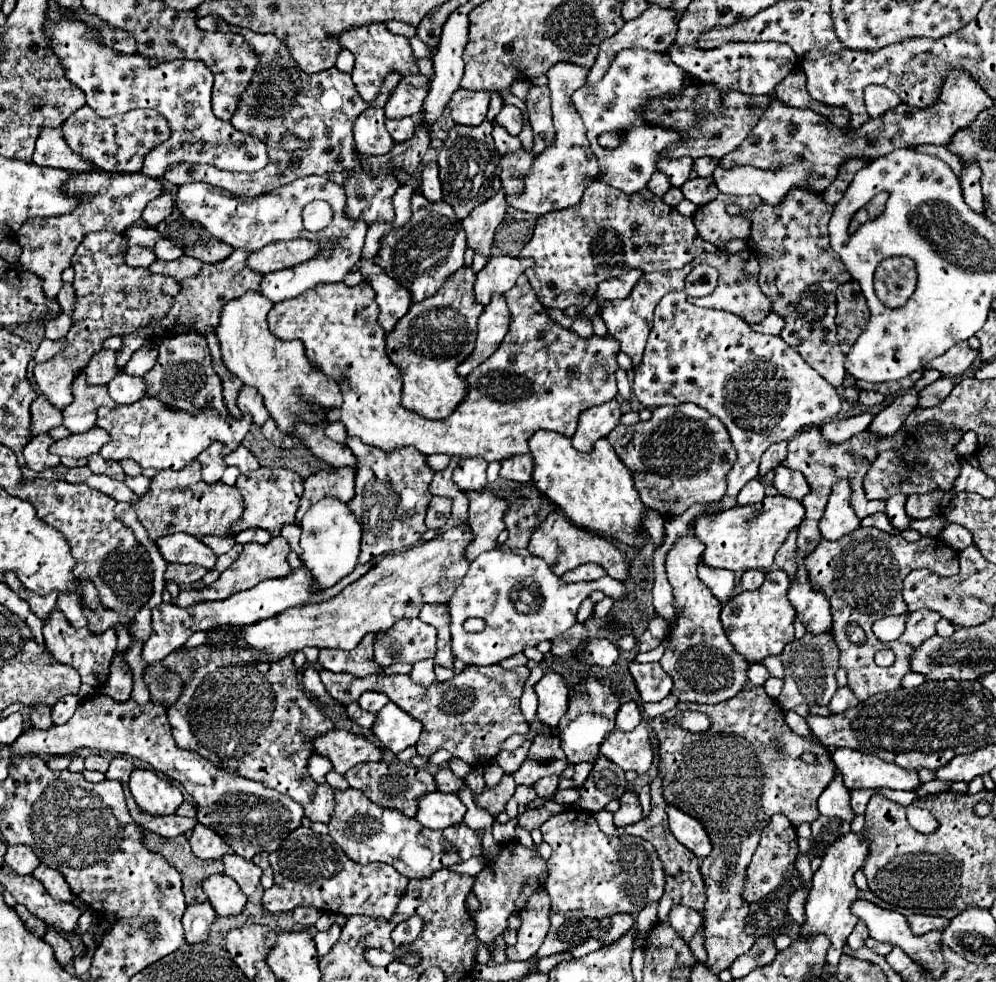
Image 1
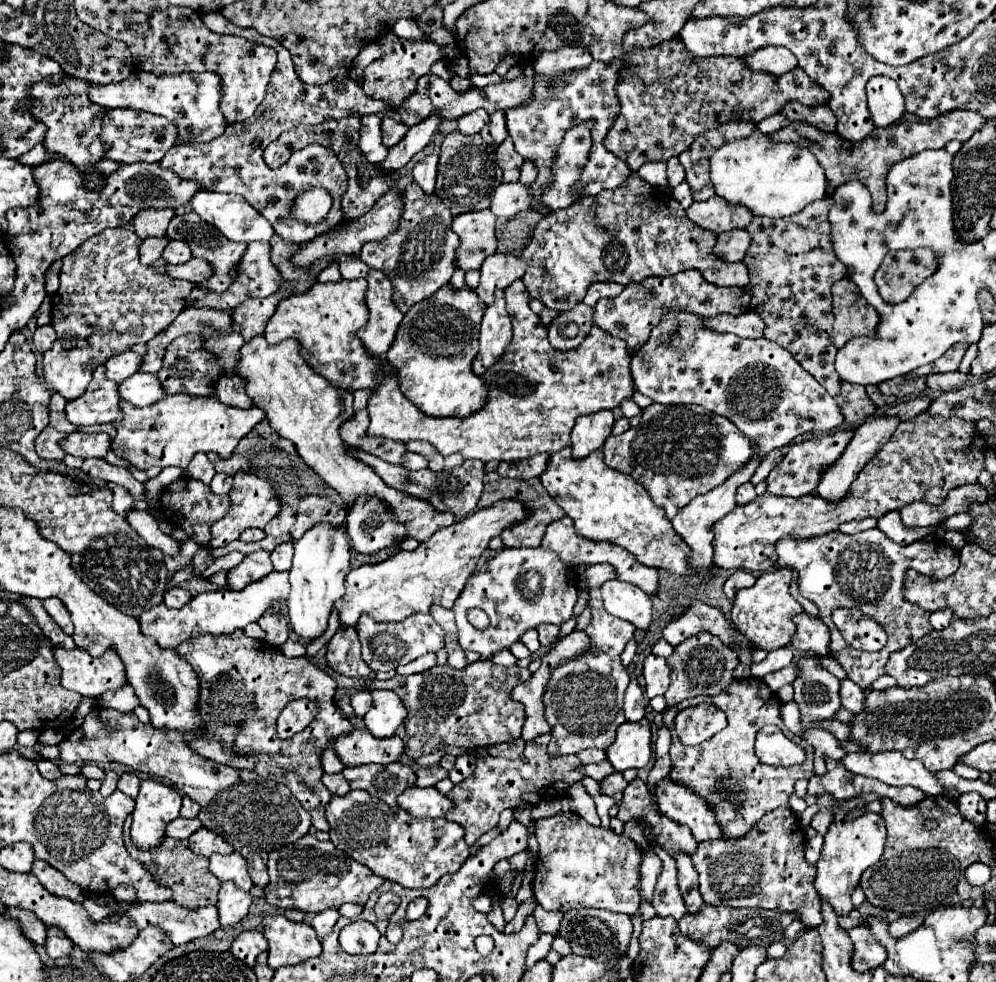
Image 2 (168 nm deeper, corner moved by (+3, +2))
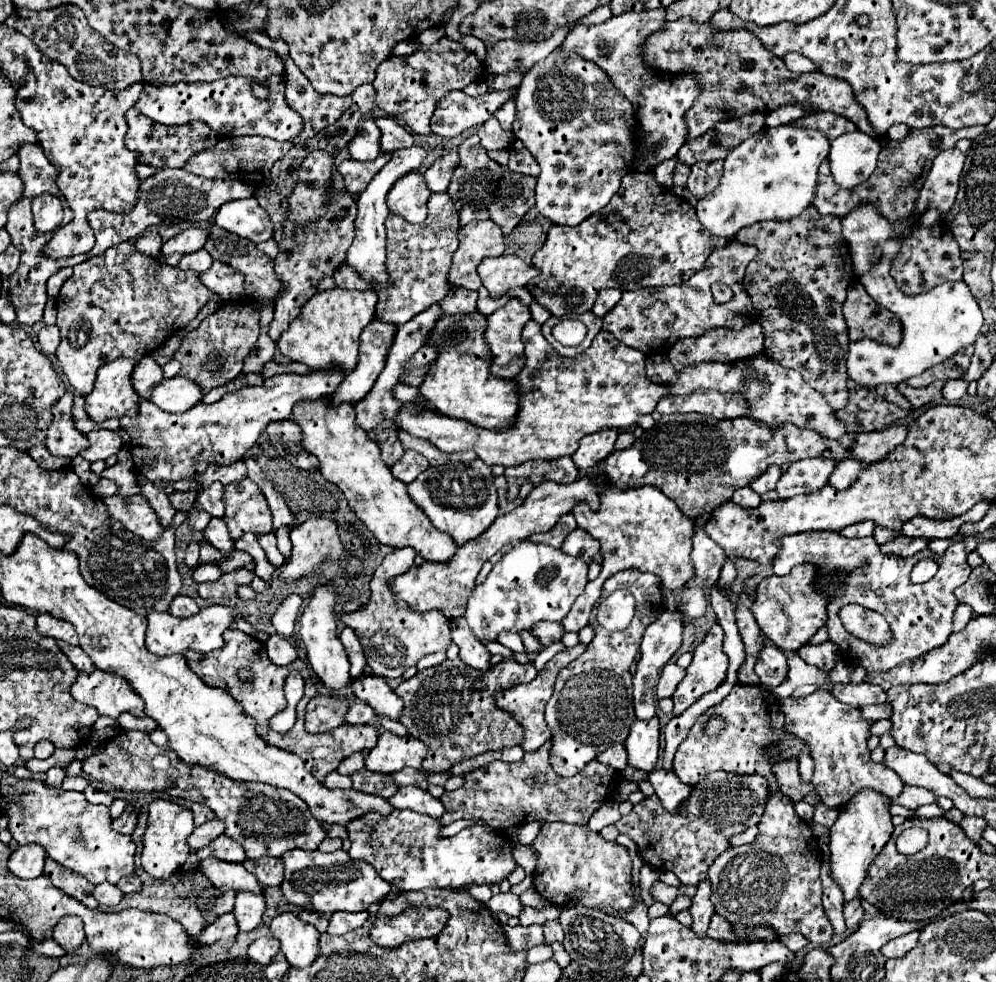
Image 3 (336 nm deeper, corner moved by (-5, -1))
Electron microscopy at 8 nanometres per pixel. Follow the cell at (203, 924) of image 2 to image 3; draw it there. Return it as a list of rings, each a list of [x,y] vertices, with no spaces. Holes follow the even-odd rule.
[[[225,913],[215,923],[211,923],[209,927],[205,927],[201,931],[201,937],[197,937],[197,943],[201,943],[201,945],[213,945],[219,939],[235,937],[237,933],[239,933],[239,929],[237,929],[237,921],[235,921],[233,913]]]

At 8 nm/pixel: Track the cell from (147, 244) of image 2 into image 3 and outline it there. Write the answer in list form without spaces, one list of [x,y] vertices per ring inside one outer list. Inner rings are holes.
[[[189,227],[185,231],[181,231],[177,237],[169,239],[161,253],[163,255],[171,255],[171,253],[193,253],[203,249],[203,245],[209,239],[209,227]]]

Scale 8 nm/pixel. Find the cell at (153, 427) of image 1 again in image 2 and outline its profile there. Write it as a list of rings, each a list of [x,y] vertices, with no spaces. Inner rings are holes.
[[[173,394],[145,408],[137,408],[129,402],[121,402],[123,418],[115,422],[117,436],[113,438],[111,450],[137,468],[147,470],[151,466],[187,468],[197,452],[217,452],[221,458],[229,458],[239,440],[265,418],[259,408],[235,408],[221,404],[215,396],[201,398],[191,394]]]

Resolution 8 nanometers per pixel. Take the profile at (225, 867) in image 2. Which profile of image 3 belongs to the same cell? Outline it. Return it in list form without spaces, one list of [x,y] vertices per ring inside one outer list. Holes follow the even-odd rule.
[[[215,857],[203,859],[197,863],[201,873],[211,881],[213,887],[221,891],[251,891],[251,893],[261,893],[261,887],[241,863],[227,863],[219,861]]]

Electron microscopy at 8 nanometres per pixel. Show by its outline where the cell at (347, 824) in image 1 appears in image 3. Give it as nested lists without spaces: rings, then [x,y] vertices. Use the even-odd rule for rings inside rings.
[[[395,809],[389,817],[369,813],[347,825],[353,859],[371,863],[381,879],[397,885],[401,891],[419,891],[427,887],[457,889],[465,885],[495,885],[515,871],[513,859],[515,843],[505,831],[485,829],[473,825],[461,833],[441,839],[441,825],[429,815],[421,815],[409,809]]]

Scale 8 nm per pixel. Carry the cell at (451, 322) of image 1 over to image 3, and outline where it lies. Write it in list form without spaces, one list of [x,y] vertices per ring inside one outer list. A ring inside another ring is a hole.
[[[481,313],[453,317],[443,315],[431,331],[427,343],[437,345],[441,353],[431,365],[419,391],[445,417],[463,419],[483,429],[509,429],[517,421],[519,393],[513,379],[491,375],[491,351],[485,341],[485,327],[487,319]]]

